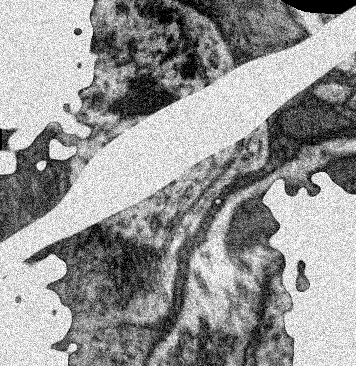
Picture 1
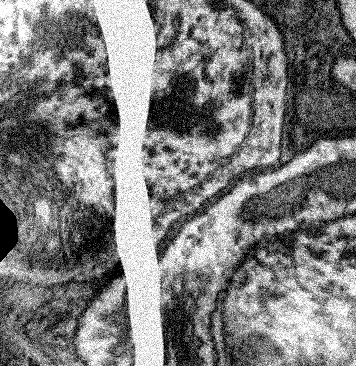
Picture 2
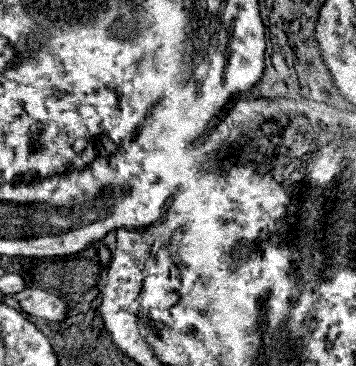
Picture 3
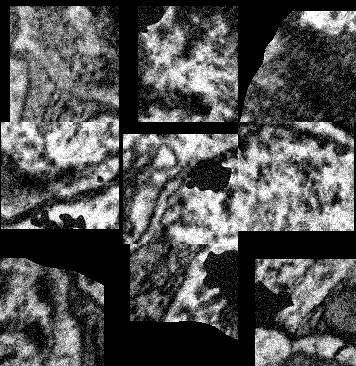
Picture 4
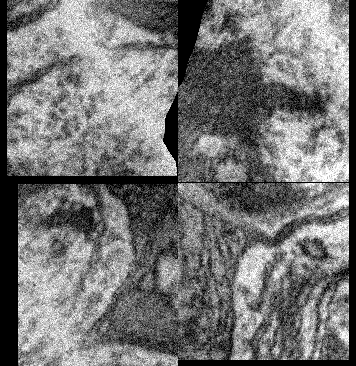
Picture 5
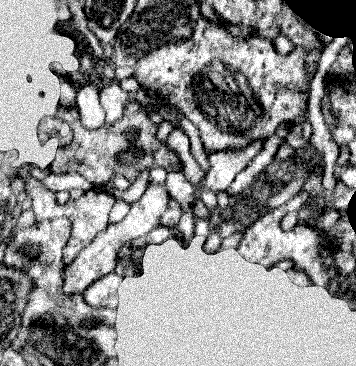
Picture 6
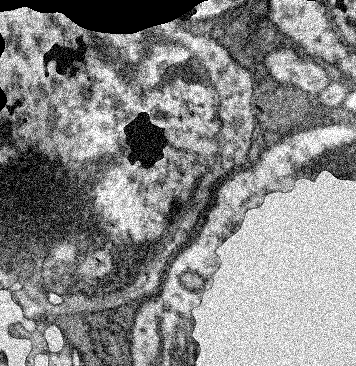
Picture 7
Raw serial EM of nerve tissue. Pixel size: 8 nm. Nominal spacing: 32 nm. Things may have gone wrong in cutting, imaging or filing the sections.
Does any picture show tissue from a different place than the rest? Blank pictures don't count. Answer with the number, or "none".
6

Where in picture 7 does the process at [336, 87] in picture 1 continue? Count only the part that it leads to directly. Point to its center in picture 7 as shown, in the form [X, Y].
[285, 67]

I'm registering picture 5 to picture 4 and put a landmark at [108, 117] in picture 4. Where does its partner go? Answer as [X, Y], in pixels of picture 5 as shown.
[262, 247]

